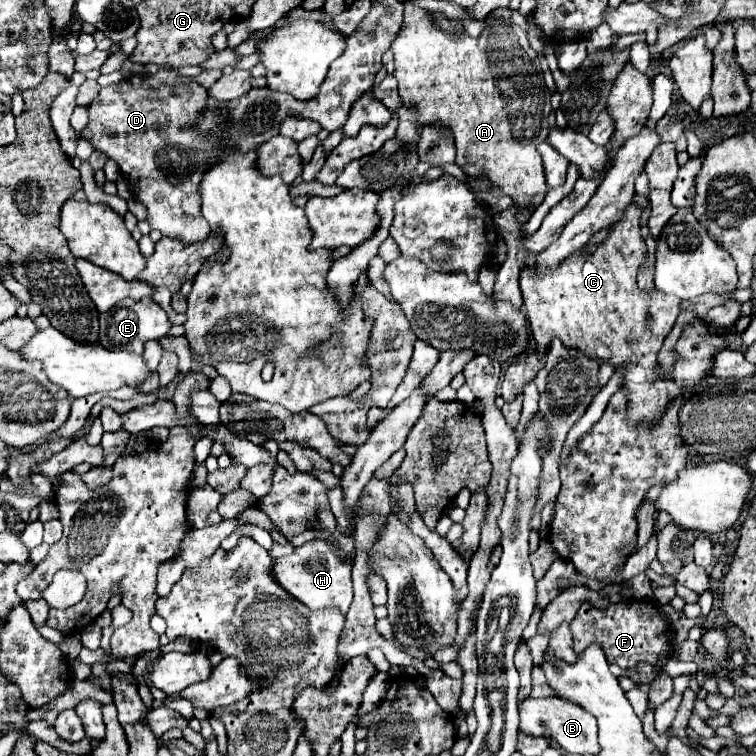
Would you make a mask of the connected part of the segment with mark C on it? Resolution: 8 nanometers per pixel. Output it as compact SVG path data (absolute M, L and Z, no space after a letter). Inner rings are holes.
M630 202L622 220L610 226L608 236L596 246L594 254L578 250L556 268L540 268L538 264L522 266L520 290L536 350L544 352L552 338L560 338L562 344L570 348L582 348L582 352L590 356L612 360L616 368L626 364L622 384L628 388L628 418L632 424L654 424L660 420L666 402L676 398L680 392L688 398L692 394L690 388L710 374L712 354L714 350L724 350L726 342L720 336L712 338L708 334L708 326L696 318L690 326L686 326L676 346L682 356L682 362L672 372L676 382L664 382L658 374L656 356L680 314L680 300L660 291L646 294L638 288L636 272L646 258L646 244L640 236L638 218L640 206Z

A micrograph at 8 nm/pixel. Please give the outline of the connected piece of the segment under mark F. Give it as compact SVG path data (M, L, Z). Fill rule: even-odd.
M632 600L628 604L610 604L610 608L606 610L596 610L590 604L584 604L570 622L570 628L576 652L582 652L588 644L598 642L604 648L606 660L610 664L618 664L620 668L632 668L638 662L662 666L670 652L668 622L662 618L658 608L646 600Z

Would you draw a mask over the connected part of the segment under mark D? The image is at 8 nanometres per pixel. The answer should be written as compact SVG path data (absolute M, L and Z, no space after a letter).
M160 66L154 76L130 76L118 84L106 86L88 106L90 120L88 126L80 132L82 138L88 138L92 146L104 152L108 158L116 160L122 174L130 180L134 192L148 208L146 222L150 228L160 230L166 238L178 238L184 244L194 244L206 240L210 226L202 220L200 200L198 200L198 180L202 178L204 164L210 160L210 144L194 136L194 116L206 108L206 90L196 82L196 78L182 76L170 66Z

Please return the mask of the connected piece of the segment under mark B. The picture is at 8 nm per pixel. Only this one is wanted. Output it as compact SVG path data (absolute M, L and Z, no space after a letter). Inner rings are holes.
M558 696L524 698L520 700L520 730L532 736L546 736L554 740L564 752L572 754L596 754L598 752L598 728L594 716L578 704L570 704Z

